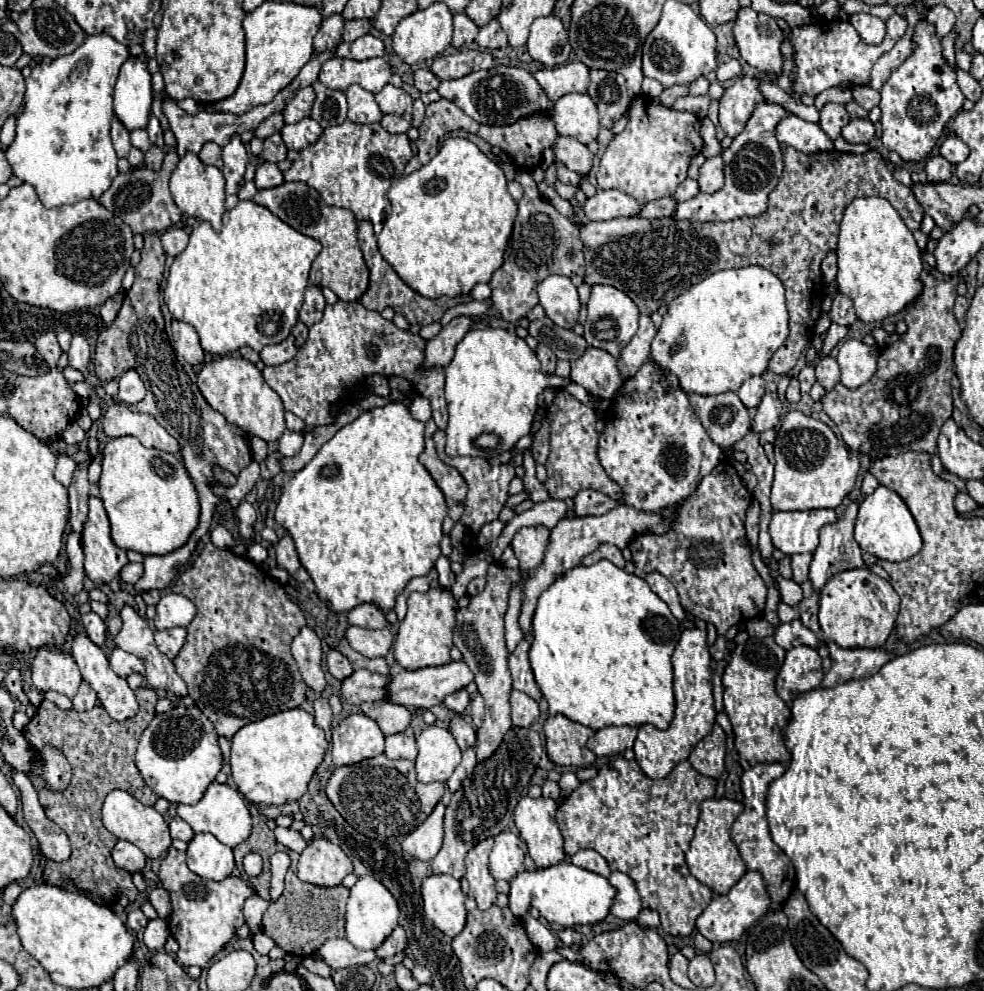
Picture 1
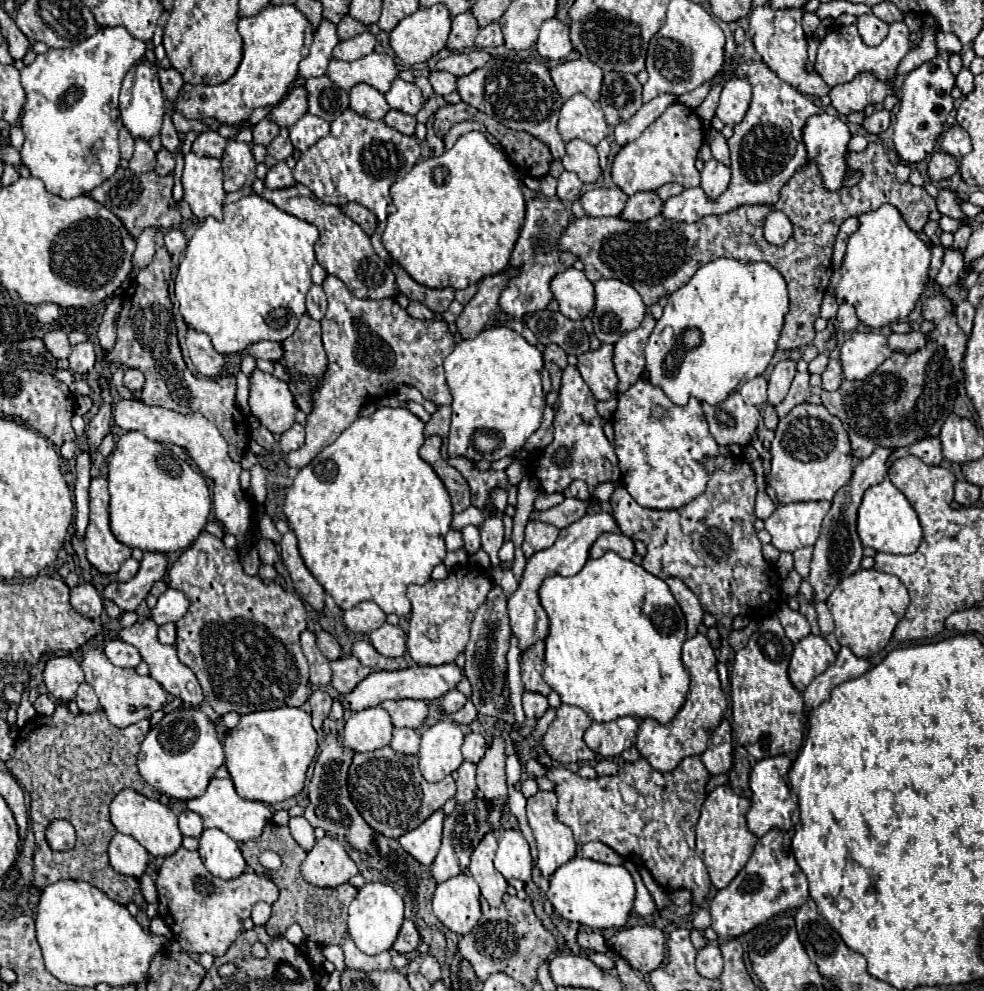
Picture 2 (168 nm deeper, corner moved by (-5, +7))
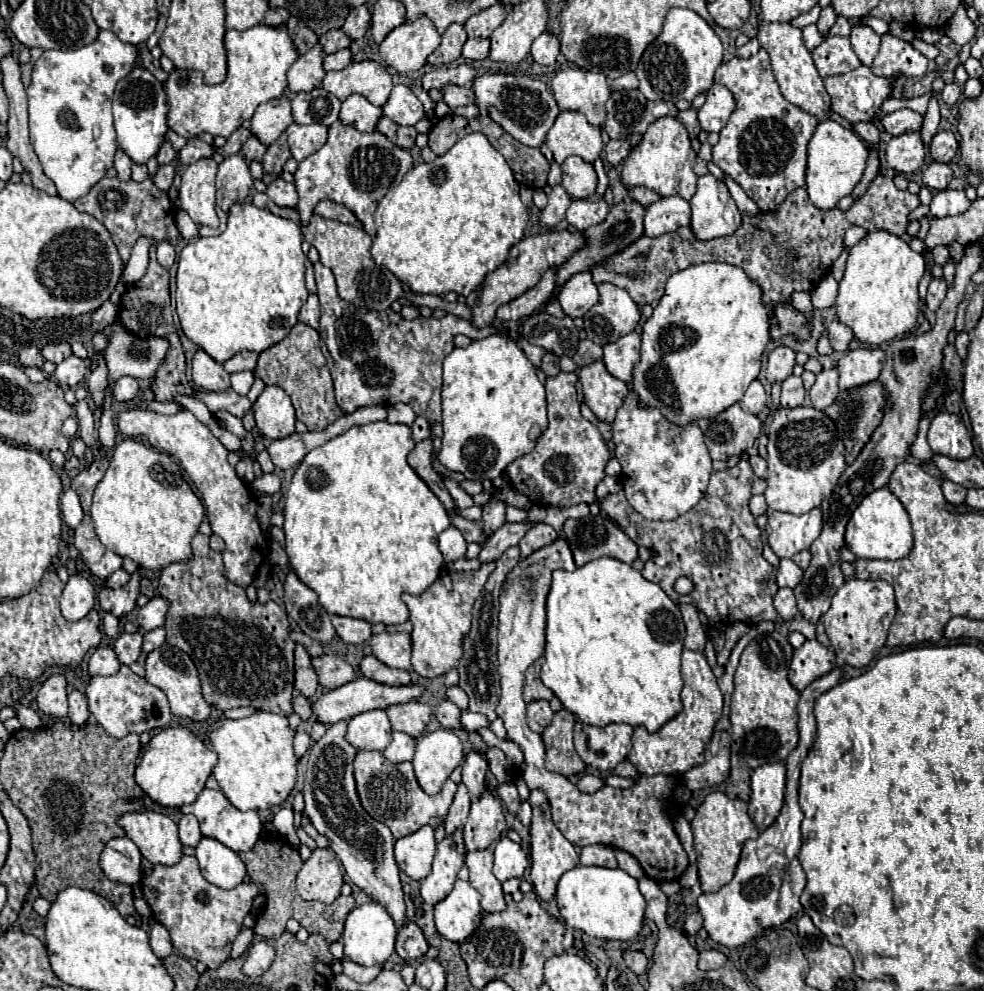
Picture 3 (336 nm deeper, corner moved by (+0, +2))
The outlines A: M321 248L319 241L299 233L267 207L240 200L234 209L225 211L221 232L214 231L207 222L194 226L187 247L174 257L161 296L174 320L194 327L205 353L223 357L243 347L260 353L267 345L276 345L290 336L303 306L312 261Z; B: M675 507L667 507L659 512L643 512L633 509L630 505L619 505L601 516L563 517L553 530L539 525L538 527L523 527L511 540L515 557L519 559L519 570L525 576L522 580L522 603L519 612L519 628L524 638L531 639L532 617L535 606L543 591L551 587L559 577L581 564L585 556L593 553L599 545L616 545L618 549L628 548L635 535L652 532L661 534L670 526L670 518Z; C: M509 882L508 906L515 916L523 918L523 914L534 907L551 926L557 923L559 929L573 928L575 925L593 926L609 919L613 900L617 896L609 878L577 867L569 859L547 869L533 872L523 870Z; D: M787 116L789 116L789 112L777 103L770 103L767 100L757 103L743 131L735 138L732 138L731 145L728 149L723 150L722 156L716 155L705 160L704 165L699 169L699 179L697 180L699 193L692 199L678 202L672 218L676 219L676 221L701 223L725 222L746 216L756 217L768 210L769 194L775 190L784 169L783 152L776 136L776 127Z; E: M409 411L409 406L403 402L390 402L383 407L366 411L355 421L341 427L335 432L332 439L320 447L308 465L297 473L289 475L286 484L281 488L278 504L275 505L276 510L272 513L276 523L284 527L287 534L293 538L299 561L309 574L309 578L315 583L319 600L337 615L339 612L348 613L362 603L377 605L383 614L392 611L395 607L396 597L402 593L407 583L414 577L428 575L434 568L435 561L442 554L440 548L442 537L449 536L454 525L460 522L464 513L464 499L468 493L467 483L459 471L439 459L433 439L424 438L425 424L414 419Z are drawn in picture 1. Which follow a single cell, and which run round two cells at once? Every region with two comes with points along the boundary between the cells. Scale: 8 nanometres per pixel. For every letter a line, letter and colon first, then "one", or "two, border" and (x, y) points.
A: one
B: two, border (551, 530), (541, 562), (533, 571), (524, 575)
C: one
D: two, border (722, 156), (723, 185), (714, 192), (699, 191)
E: two, border (425, 439), (424, 449), (417, 459), (444, 497), (446, 514), (441, 523), (444, 534)

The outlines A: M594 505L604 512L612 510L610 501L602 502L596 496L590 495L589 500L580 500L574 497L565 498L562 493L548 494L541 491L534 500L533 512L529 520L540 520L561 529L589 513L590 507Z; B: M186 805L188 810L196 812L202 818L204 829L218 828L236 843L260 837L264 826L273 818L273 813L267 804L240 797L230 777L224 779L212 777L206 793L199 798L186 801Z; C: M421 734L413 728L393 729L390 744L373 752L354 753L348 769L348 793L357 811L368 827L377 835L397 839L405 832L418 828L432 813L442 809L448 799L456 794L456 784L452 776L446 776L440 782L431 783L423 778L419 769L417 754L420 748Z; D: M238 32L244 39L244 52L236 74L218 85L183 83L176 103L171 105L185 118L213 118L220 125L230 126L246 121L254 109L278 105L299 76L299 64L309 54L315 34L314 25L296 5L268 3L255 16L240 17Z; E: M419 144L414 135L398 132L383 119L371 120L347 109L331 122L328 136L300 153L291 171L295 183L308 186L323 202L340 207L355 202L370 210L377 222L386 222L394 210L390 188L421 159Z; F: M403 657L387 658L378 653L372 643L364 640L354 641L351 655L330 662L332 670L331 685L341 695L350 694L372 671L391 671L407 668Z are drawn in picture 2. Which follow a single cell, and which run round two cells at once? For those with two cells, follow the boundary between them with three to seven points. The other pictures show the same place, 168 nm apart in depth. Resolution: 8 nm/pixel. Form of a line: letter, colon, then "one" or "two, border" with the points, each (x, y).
A: two, border (565, 498), (548, 509), (542, 511), (533, 510)
B: one
C: two, border (389, 745), (401, 753), (416, 755)
D: one
E: one
F: two, border (350, 655), (354, 655), (373, 670)

